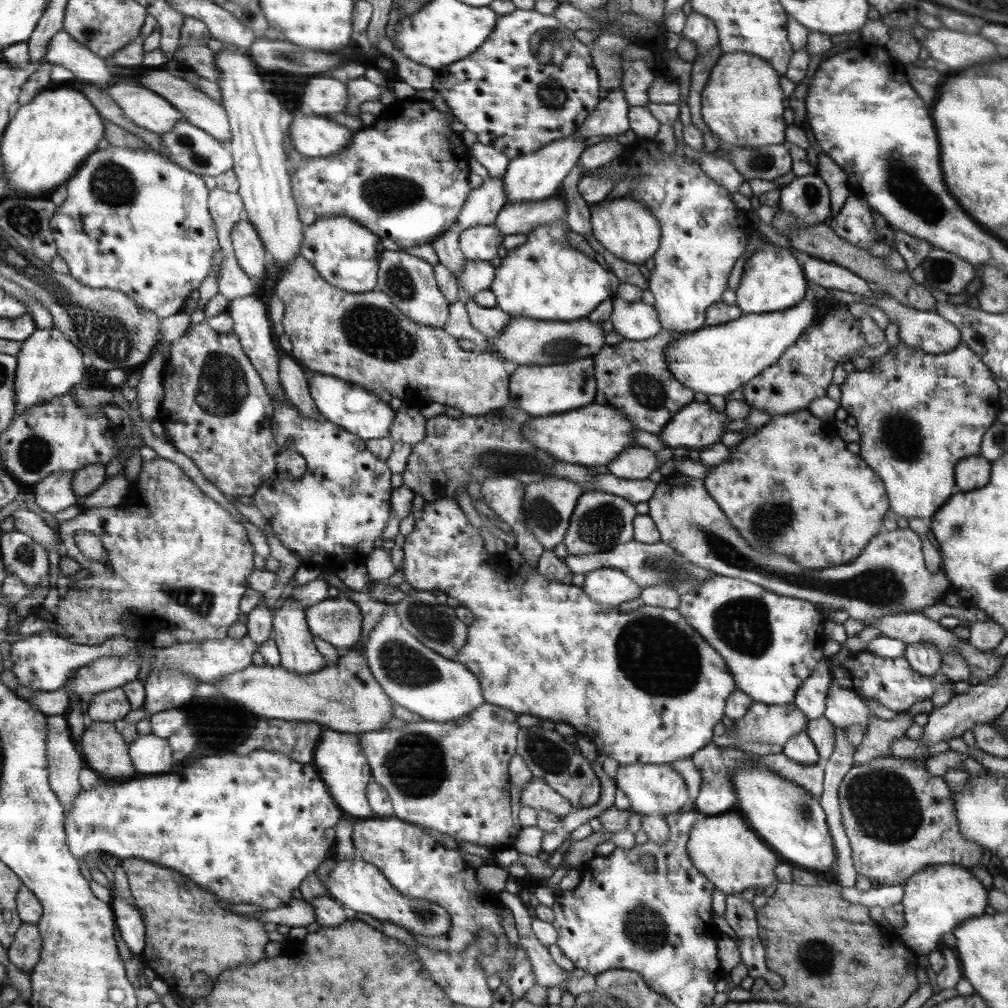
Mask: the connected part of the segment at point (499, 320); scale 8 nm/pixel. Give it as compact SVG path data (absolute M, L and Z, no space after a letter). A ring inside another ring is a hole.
M473 298L465 302L466 310L471 322L471 326L478 330L483 336L493 340L502 330L506 328L509 321L509 314L502 312L497 306L494 308L484 308Z

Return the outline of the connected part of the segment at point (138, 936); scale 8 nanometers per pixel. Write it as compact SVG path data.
M115 895L112 903L124 942L134 955L140 956L145 945L143 915L136 905L130 904L122 895Z

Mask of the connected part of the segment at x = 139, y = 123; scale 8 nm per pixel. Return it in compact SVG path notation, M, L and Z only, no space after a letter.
M124 80L116 83L108 94L122 106L126 120L138 129L147 129L158 136L172 132L176 124L185 120L184 114L167 98L147 89L139 82Z

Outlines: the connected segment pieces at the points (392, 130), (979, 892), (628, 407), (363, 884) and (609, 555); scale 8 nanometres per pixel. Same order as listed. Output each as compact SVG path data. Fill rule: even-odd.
M416 96L409 99L397 99L388 107L387 115L379 117L377 125L358 129L352 136L351 143L347 144L347 147L343 148L343 151L338 151L334 155L328 155L327 157L305 157L302 160L300 167L292 173L292 185L294 186L296 204L311 208L317 218L324 218L326 216L348 216L352 220L358 221L366 228L371 229L380 238L390 238L392 242L396 242L400 248L406 248L409 246L420 246L420 244L428 244L434 239L439 238L443 232L450 230L450 228L456 225L459 218L459 212L463 208L463 204L467 201L470 193L470 186L468 186L468 174L470 174L470 168L468 168L468 154L466 154L466 146L462 142L462 138L450 128L449 114L444 112L438 112L432 104L426 101L422 101Z
M939 864L923 868L912 875L904 884L901 900L905 926L896 931L912 950L918 954L932 952L943 934L954 932L960 923L982 916L989 912L989 891L971 871L955 864ZM922 948L922 950L920 950Z
M662 329L659 334L656 334L656 337L646 340L623 339L615 345L606 344L594 356L595 376L597 379L595 403L604 405L605 407L619 409L620 412L626 413L636 429L645 430L646 432L657 435L660 431L664 431L664 428L666 428L675 414L694 401L694 389L688 388L687 385L678 381L674 377L674 373L668 369L666 350L679 337L680 333Z
M356 854L351 860L336 860L328 876L325 886L329 896L356 913L363 912L366 919L391 922L408 932L424 936L442 936L451 930L451 915L447 909L430 900L405 896L391 884L381 869Z
M634 539L604 553L582 556L569 555L564 562L574 575L586 575L592 572L592 570L600 568L619 569L626 573L627 576L630 576L632 580L636 581L636 584L639 584L643 590L650 586L665 584L666 586L674 588L681 596L696 591L713 574L706 570L706 568L698 568L698 566L690 564L686 558L682 557L680 552L674 551L674 548L662 542L656 544L641 544Z

